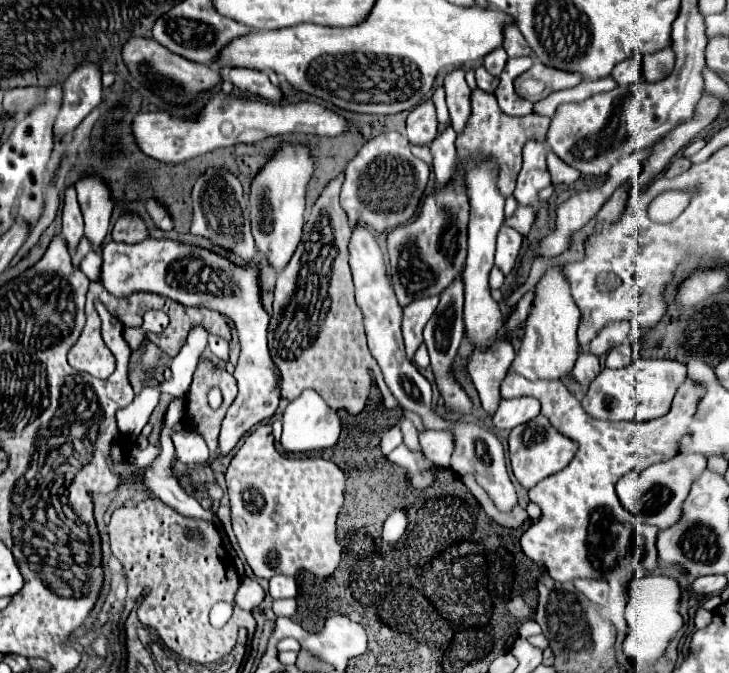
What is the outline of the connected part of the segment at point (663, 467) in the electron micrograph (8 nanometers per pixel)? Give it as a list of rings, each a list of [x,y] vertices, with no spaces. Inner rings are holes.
[[[677,454],[667,462],[653,464],[641,472],[631,472],[617,482],[617,496],[625,510],[637,516],[643,524],[653,524],[657,528],[669,528],[677,518],[681,518],[683,498],[689,494],[691,484],[701,476],[707,466],[707,458],[701,454]]]

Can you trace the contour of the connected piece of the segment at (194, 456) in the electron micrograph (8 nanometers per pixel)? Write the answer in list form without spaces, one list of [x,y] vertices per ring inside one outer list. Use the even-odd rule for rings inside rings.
[[[187,430],[181,434],[171,434],[171,440],[177,450],[179,462],[185,464],[199,464],[209,458],[209,450],[203,437],[194,430]]]

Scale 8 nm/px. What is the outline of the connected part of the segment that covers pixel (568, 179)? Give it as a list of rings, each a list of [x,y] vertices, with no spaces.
[[[551,150],[547,154],[547,166],[549,166],[549,172],[551,172],[553,184],[557,184],[557,186],[561,186],[561,184],[571,186],[573,182],[577,182],[581,178],[581,172],[579,170],[575,170],[575,168],[567,166],[565,162],[561,162]]]

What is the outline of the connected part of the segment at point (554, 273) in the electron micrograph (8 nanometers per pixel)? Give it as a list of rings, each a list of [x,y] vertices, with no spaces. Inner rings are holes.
[[[553,266],[535,288],[537,300],[533,300],[533,310],[525,322],[525,336],[511,370],[519,372],[527,380],[561,380],[571,374],[577,356],[577,322],[579,310],[569,294],[569,284],[561,278],[559,266]]]

